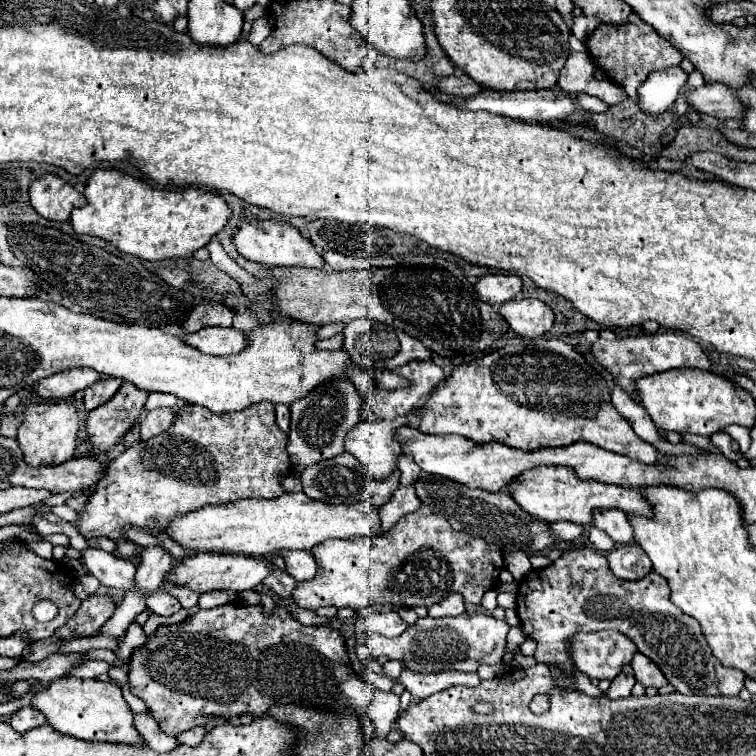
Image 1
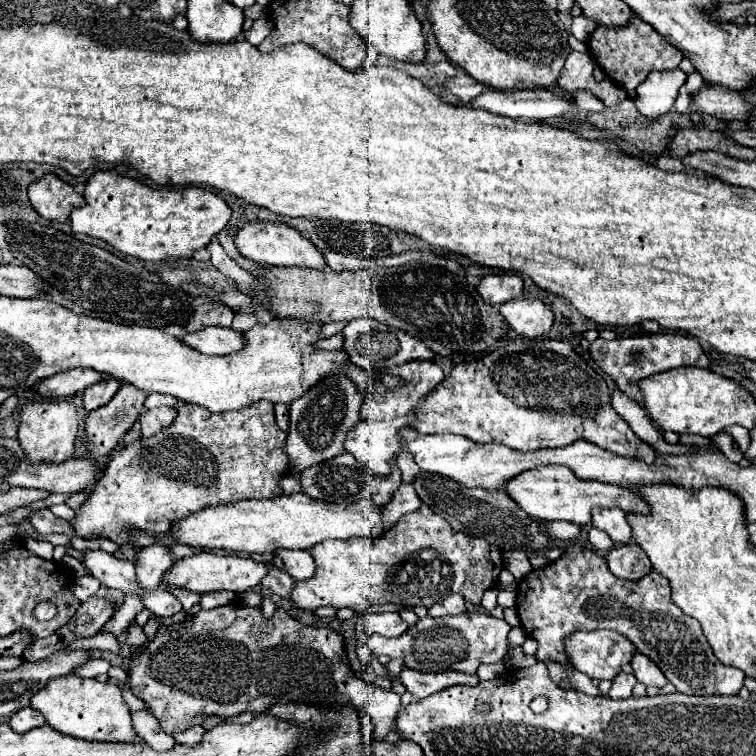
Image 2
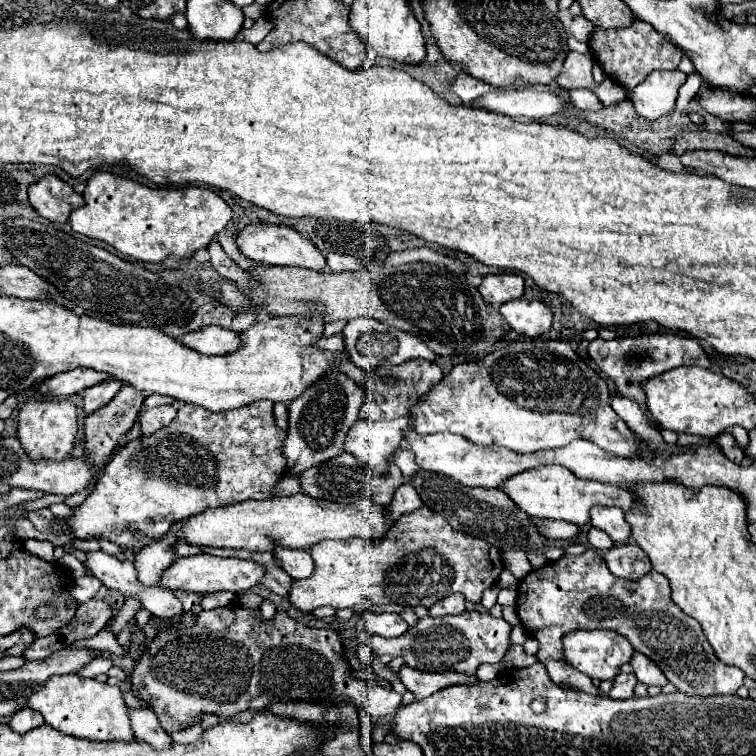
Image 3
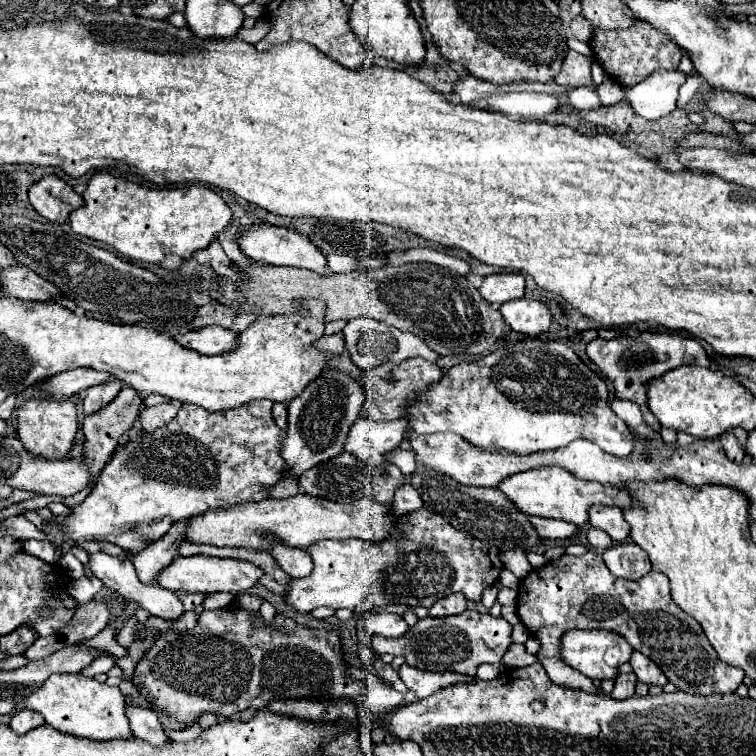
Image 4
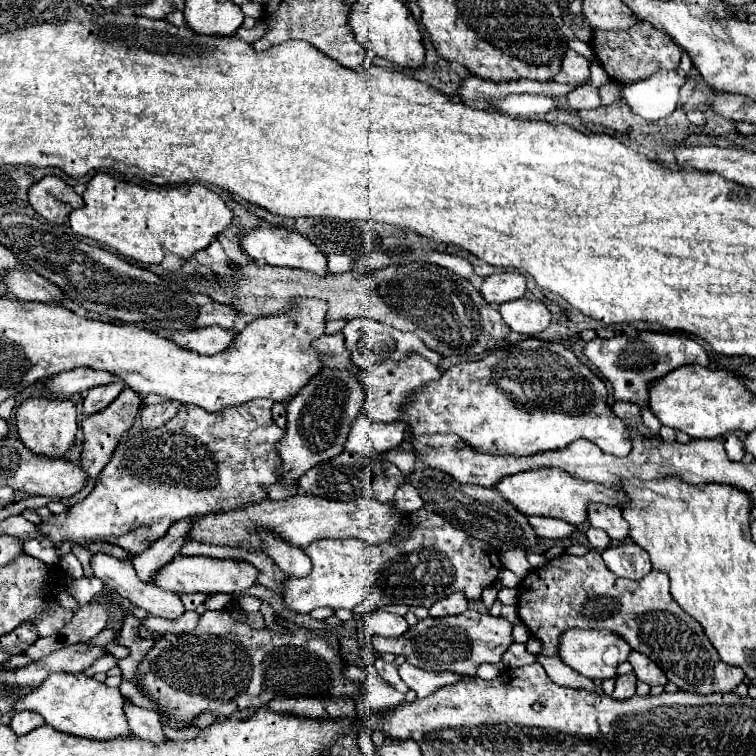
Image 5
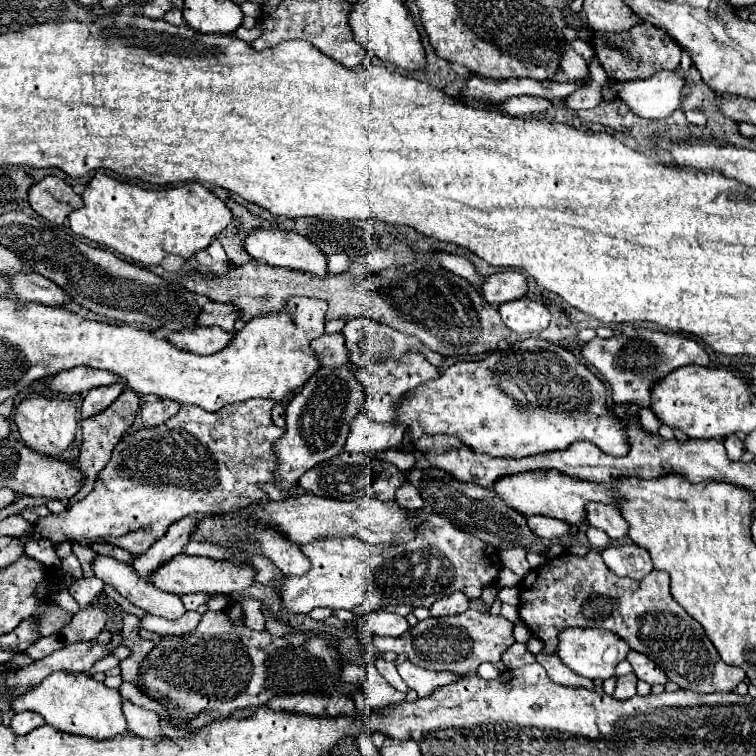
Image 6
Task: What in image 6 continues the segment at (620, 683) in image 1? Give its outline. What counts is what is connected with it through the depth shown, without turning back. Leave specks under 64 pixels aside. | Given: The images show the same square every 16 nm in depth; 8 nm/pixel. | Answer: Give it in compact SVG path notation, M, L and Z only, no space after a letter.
M630 672L630 674L622 676L622 678L618 678L614 696L616 696L616 698L620 698L620 700L632 698L632 696L636 694L636 682L638 682L638 678L636 678L636 674L634 674L634 672Z

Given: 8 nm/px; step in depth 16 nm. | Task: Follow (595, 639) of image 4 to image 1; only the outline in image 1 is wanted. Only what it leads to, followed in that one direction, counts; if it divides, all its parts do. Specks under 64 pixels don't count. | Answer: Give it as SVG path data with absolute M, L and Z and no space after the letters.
M600 630L590 634L582 632L568 640L572 664L596 680L612 680L618 676L622 666L630 664L636 652L634 642L616 630Z

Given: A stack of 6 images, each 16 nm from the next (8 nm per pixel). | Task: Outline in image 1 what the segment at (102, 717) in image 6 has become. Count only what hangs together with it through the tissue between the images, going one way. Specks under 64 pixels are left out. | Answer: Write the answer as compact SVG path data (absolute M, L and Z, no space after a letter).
M62 676L52 680L46 690L38 692L32 700L48 720L48 724L68 736L94 740L94 742L122 742L122 744L144 744L132 724L132 710L126 704L118 684L100 680L82 680L74 676Z

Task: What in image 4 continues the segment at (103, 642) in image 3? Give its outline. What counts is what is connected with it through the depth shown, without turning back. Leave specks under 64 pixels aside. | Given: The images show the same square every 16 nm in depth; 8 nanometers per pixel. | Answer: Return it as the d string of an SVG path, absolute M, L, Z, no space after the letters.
M105 628L98 633L94 638L84 642L78 642L76 645L92 646L100 648L100 650L108 652L118 658L128 655L128 649L118 644L115 632L110 628Z

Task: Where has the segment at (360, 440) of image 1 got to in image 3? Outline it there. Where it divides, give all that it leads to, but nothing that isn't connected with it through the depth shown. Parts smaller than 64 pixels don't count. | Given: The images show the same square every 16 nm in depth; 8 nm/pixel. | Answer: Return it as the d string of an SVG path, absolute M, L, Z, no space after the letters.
M360 416L346 436L344 450L354 454L358 460L366 462L374 470L386 472L388 460L400 448L402 432L408 426L408 418L374 422Z

